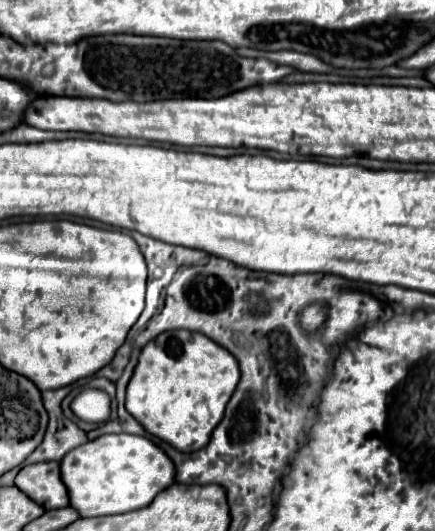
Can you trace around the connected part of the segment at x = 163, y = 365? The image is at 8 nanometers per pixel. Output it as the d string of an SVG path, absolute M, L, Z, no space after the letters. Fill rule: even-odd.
M184 329L166 331L142 349L142 353L138 357L138 365L126 387L126 411L150 435L170 443L174 449L178 449L182 453L192 453L192 451L202 449L210 441L214 427L224 417L224 407L230 401L238 379L240 379L238 361L224 347L216 345L208 337L202 337L200 333L192 333L192 331L184 331Z

